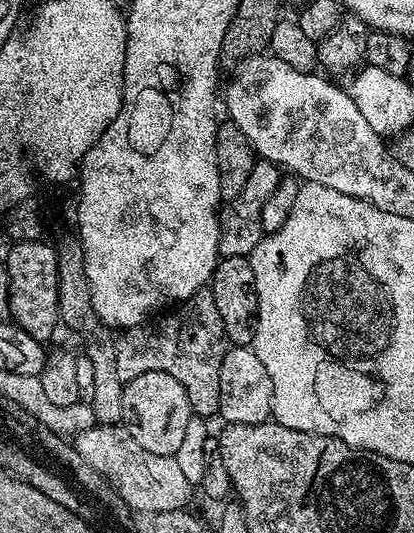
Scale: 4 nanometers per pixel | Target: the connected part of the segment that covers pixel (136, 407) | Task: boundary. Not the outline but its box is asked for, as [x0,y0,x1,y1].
[122,373,191,456]

